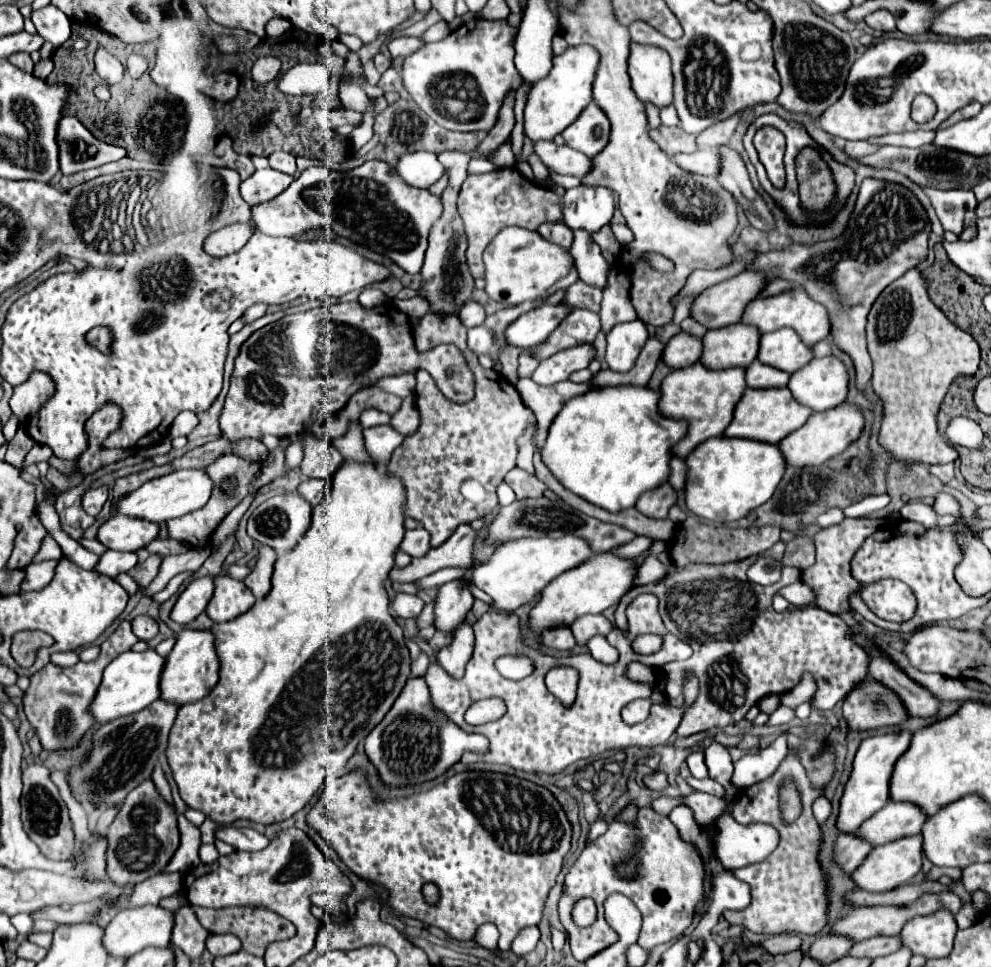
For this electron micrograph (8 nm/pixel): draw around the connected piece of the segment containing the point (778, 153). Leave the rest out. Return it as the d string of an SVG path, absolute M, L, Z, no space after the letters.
M764 126L754 136L754 148L758 150L758 156L768 172L770 182L776 188L782 188L784 180L786 180L786 176L780 176L780 168L784 168L784 164L782 164L784 134L772 126Z

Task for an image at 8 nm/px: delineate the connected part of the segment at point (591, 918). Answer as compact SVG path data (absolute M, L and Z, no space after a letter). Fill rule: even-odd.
M582 898L576 904L572 911L572 919L578 926L589 926L596 920L597 908L591 898Z

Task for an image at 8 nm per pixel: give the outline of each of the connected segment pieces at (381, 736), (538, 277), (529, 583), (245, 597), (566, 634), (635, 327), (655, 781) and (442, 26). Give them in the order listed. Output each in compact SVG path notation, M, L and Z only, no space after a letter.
M422 676L410 678L406 682L406 688L402 688L394 708L390 708L382 724L378 724L366 736L366 754L378 768L382 780L386 784L400 786L426 782L444 774L452 764L460 760L466 750L486 752L488 740L480 734L468 734L460 730L452 720L442 716L442 712L430 704L430 692Z
M504 228L484 250L486 264L486 292L492 300L516 306L526 300L542 296L556 280L564 278L572 266L572 256L568 250L544 240L538 232L524 228Z
M542 536L542 538L526 538L526 540L510 540L510 542L500 544L500 546L496 548L496 552L492 554L490 562L480 564L480 566L474 568L474 570L468 570L468 574L464 574L464 576L470 576L472 582L474 582L480 590L484 590L486 594L492 596L496 610L514 612L514 610L520 608L522 604L532 602L556 576L560 576L562 572L566 572L566 570L570 570L570 568L580 566L580 564L586 562L590 556L592 556L592 552L590 552L590 546L586 544L586 540L576 540L576 536L564 536L564 538L558 538L558 540L550 540L548 536Z
M230 576L214 578L214 594L206 606L206 614L214 622L228 622L244 612L248 612L254 604L252 592L244 582L234 580Z
M568 626L548 628L548 632L542 634L542 638L544 638L544 646L556 648L556 650L572 650L576 646L576 640Z
M642 320L616 324L608 332L608 348L604 356L608 366L616 372L630 370L646 340L648 340L648 332Z
M654 772L654 774L650 774L650 776L644 778L644 784L650 790L664 790L668 786L668 780L666 780L666 774L664 772Z
M441 20L435 26L430 27L421 38L425 43L436 42L444 39L448 34L450 34L450 29L448 28L448 23L445 20Z

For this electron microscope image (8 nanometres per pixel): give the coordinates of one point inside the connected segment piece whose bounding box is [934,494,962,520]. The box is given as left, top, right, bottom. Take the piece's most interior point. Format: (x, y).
(944, 503)

